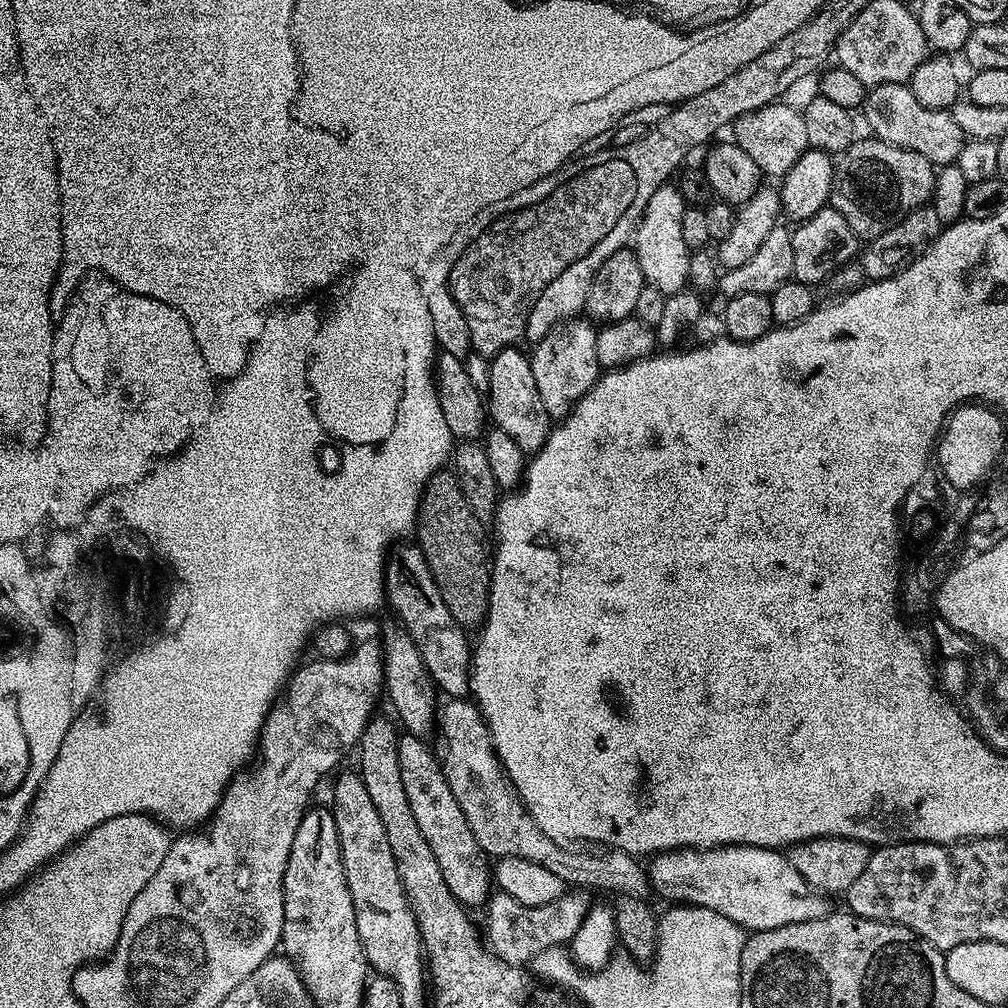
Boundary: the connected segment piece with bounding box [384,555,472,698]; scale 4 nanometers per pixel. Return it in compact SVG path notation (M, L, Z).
M389 555L384 570L384 595L387 607L400 612L399 623L414 646L418 646L418 654L422 654L422 662L437 689L448 698L467 697L472 667L470 640L464 637L467 636L465 629L453 622L450 610L446 610L446 602L442 602L442 594L438 594L430 566L426 566L426 558L396 560Z

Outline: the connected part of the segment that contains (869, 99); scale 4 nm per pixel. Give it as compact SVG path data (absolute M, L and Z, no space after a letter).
M878 84L867 89L862 113L873 137L890 146L898 146L910 150L914 154L922 154L933 166L954 164L962 150L966 137L951 113L943 108L927 108L914 98L911 87L902 84Z

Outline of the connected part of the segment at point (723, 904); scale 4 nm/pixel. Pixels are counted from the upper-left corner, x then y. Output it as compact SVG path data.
M725 844L703 850L682 848L657 853L649 864L651 864L648 866L649 882L655 895L658 894L672 900L668 902L679 902L684 906L709 908L752 932L765 932L778 926L810 922L828 915L830 911L829 897L812 889L802 878L802 874L798 874L798 870L787 855L780 850L752 848L748 844Z

